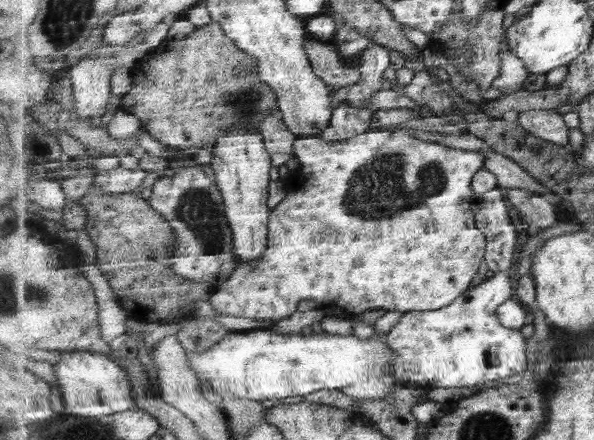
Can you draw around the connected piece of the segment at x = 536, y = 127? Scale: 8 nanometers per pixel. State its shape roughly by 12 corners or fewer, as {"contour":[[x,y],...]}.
{"contour":[[555,110],[524,112],[518,123],[539,139],[570,147],[570,129]]}

